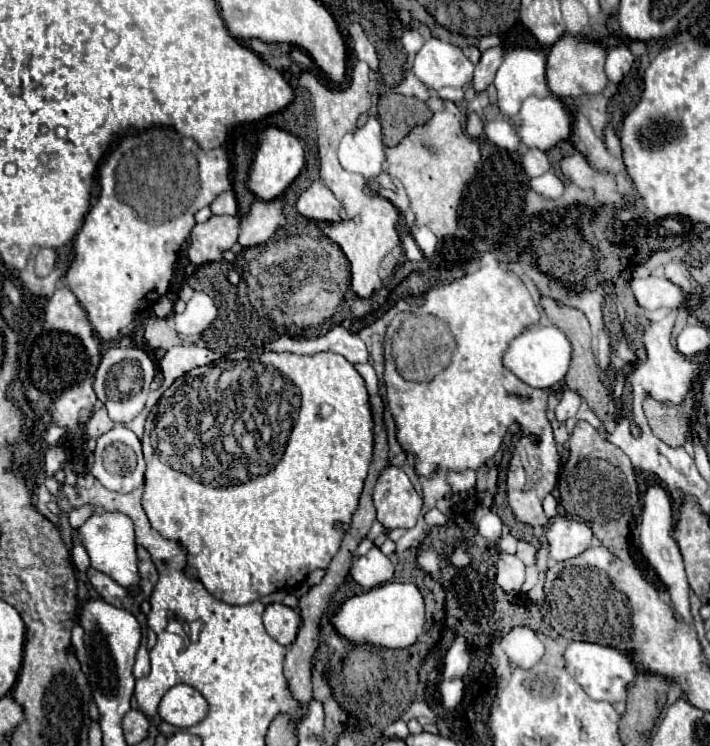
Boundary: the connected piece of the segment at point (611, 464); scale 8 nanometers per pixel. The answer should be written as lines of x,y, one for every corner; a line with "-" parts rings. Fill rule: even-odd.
577,423
569,439
569,459
559,475
559,501
567,515
583,521
593,529
593,535
621,561
629,561
629,521
633,507
639,503
639,487
633,465
621,449
601,437
589,423

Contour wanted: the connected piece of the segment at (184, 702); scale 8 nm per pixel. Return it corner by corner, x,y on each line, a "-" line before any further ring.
175,685
169,689
159,705
159,715
165,723
187,729
203,721
209,713
209,703
191,685

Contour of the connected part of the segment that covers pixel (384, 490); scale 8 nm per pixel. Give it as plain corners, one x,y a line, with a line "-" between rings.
387,465
377,479
373,491
377,521
387,529
409,529
417,525
423,509
423,499
413,489
407,473
401,467

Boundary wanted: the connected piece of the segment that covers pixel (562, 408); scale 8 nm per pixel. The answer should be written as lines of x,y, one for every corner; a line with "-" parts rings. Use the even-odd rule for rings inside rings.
565,389
559,405
555,407
555,419
557,421
567,421
569,417
573,417
577,413
579,405
581,405
581,397
575,391

